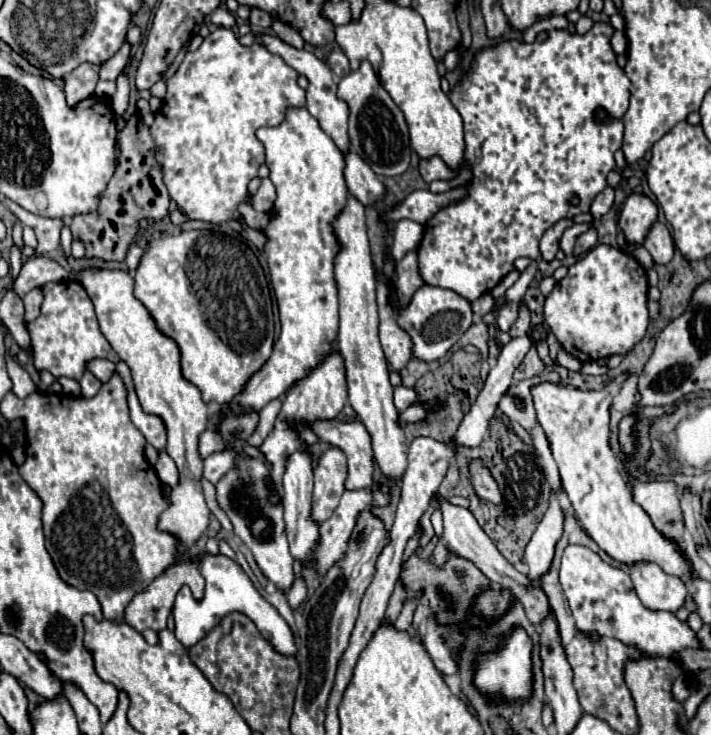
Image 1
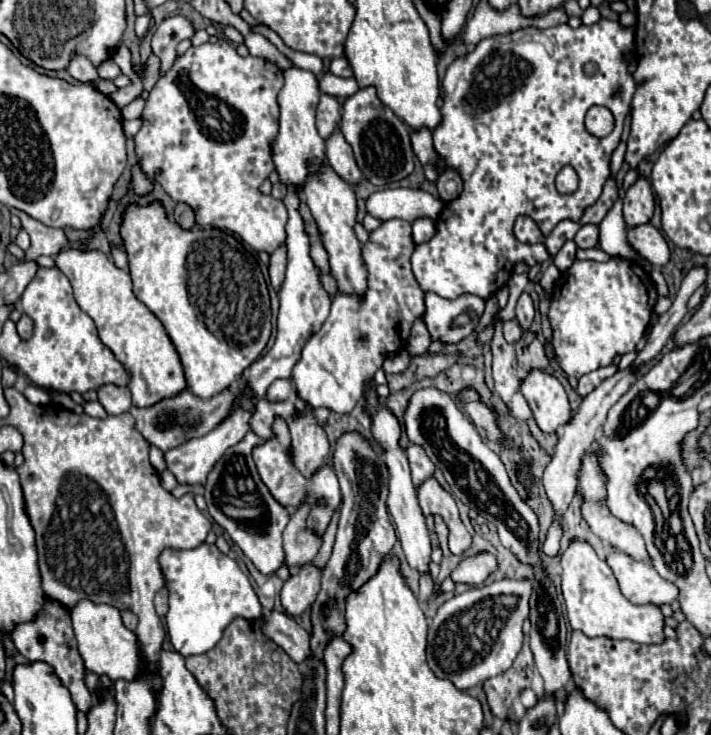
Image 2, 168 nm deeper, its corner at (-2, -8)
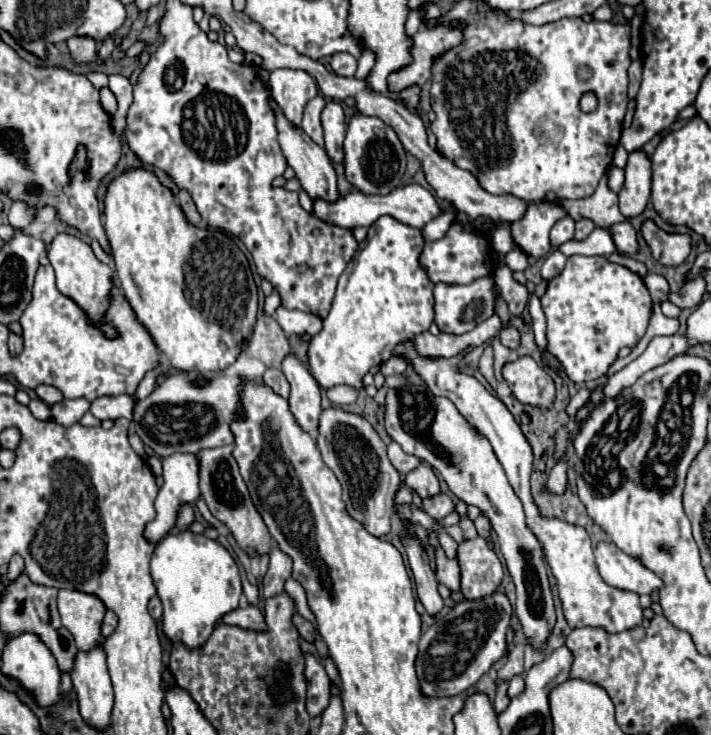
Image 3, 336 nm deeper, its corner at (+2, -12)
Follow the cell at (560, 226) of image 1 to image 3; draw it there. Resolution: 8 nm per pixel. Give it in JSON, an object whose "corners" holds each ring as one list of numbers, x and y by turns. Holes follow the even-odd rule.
{"corners":[[564,216,562,220,558,220,550,232,550,242,554,248,558,248,560,244,568,242,574,238,574,220,570,216]]}

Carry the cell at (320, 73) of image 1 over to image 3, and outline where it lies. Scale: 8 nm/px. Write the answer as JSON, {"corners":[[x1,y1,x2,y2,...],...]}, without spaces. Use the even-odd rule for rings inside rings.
{"corners":[[316,96,314,100,310,100,304,108,304,118,302,118,302,130,318,144,324,146,324,132,322,132,322,124,320,124,320,112,324,108,326,100,322,96]]}

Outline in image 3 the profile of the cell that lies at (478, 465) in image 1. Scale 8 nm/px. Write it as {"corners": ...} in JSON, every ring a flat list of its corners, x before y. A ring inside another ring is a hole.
{"corners":[[426,384,390,388,386,392,384,408,384,428,388,436,398,442,406,454,414,454,434,466,456,498,464,500,468,506,478,506,488,516,516,586,514,608,524,634,536,648,542,648,556,622,542,546,526,526,522,502,510,488,490,442,462,418,450,400,434,396]]}

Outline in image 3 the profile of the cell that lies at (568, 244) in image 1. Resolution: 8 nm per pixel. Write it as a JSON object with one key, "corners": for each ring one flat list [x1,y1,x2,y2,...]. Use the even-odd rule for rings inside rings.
{"corners":[[554,250,554,252,544,260,544,264,542,264,542,268,540,268,542,278,544,278,544,280,552,280,554,276,558,276,558,274,562,272,564,264,566,264,566,256,564,256,562,252]]}

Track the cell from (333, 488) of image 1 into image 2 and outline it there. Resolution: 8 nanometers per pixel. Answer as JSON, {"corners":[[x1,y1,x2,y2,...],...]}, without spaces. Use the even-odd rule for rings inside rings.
{"corners":[[322,498,312,502,302,504,302,508,292,512,292,518,284,530,284,550,286,550,286,566,302,566,310,562,320,546,322,546,322,536,318,536,312,528,308,528,306,520,310,516,310,510,322,504]]}

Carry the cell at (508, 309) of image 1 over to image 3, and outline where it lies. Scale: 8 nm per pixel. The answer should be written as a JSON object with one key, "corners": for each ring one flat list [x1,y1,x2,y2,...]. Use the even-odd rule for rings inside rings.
{"corners":[[506,326,506,328,502,328,500,330,500,334,498,334,498,338,500,338,500,342,506,346,506,348,518,348,518,344,520,344,520,332,514,328,514,326]]}

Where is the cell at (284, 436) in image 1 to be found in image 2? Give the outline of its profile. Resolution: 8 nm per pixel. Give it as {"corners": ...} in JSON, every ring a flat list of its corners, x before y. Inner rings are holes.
{"corners":[[396,218,370,232,370,240,362,246,362,258,368,266,368,292,364,300,336,294,328,320,306,342,302,358,292,370,292,384,298,398,308,406,348,414,362,398,364,382,382,366,386,354,406,346,412,322,424,314,424,292,410,270,410,256,414,252,410,228,410,222]]}

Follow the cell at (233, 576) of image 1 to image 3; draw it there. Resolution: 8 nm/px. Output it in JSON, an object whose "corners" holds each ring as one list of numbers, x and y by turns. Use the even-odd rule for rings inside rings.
{"corners":[[182,530,164,536,154,548,150,570,164,606,164,634,172,642,184,642,190,648,202,646,214,630,214,624,226,612,238,608,238,598,242,594,238,566,220,542,204,534]]}

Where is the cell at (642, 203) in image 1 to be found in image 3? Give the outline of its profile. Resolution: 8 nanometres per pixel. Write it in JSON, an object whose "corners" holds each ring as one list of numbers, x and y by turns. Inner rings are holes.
{"corners":[[634,150,628,154,628,162,624,166,626,182,620,190,620,212,630,218,644,212,650,200,650,180,652,180,652,162,646,152]]}

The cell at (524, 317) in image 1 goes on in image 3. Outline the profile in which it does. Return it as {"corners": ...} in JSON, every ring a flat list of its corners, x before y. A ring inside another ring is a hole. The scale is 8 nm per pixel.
{"corners":[[502,266,494,272,494,280,496,280,496,286,500,288,500,294,502,298,506,300,508,304,508,310,512,316,518,316,522,314,524,306,528,304,528,288,520,282,516,282,512,278,512,270,508,266]]}

